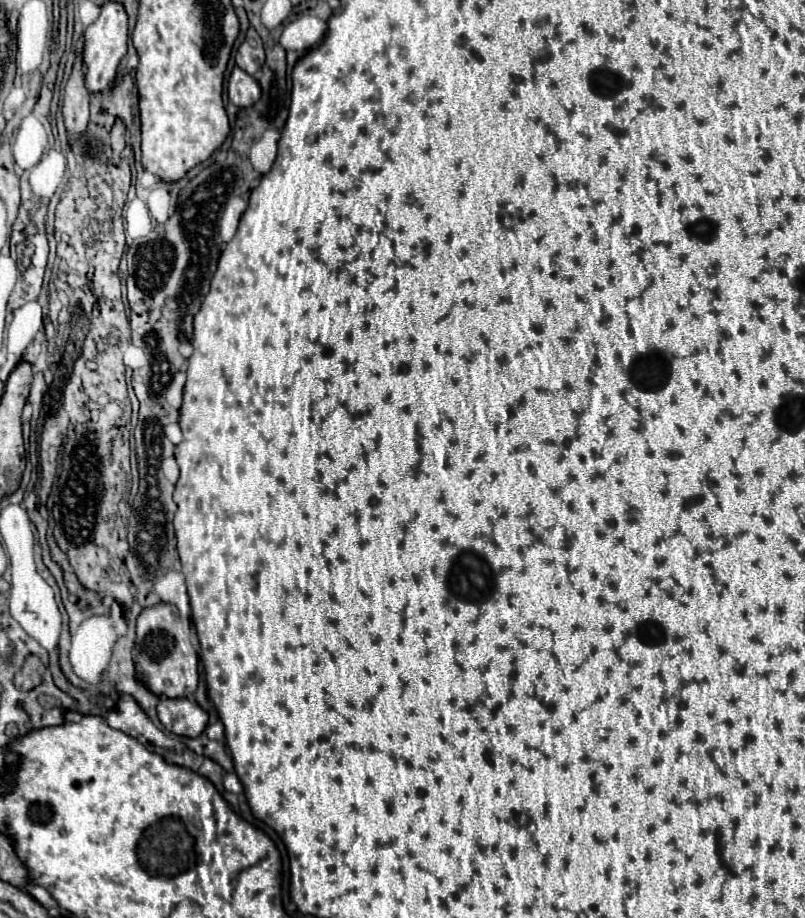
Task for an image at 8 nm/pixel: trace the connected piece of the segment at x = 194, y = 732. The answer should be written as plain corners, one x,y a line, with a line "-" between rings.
160,699
158,719
180,737
198,737
208,725
208,713
190,699

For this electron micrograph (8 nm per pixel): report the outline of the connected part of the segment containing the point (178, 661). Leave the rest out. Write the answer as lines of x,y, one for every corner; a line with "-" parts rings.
156,603
146,607
138,617
136,629
136,673
142,683
156,695
188,697
198,685
199,656
192,643
192,623
182,617
172,603

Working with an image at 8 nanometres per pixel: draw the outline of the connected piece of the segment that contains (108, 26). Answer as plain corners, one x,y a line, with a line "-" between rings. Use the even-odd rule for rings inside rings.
108,1
102,5
100,17
84,31
84,51
82,61
86,67
86,89
88,93
102,93
106,91
112,81
116,79
116,69
120,59
126,55
128,47
128,17
120,3

